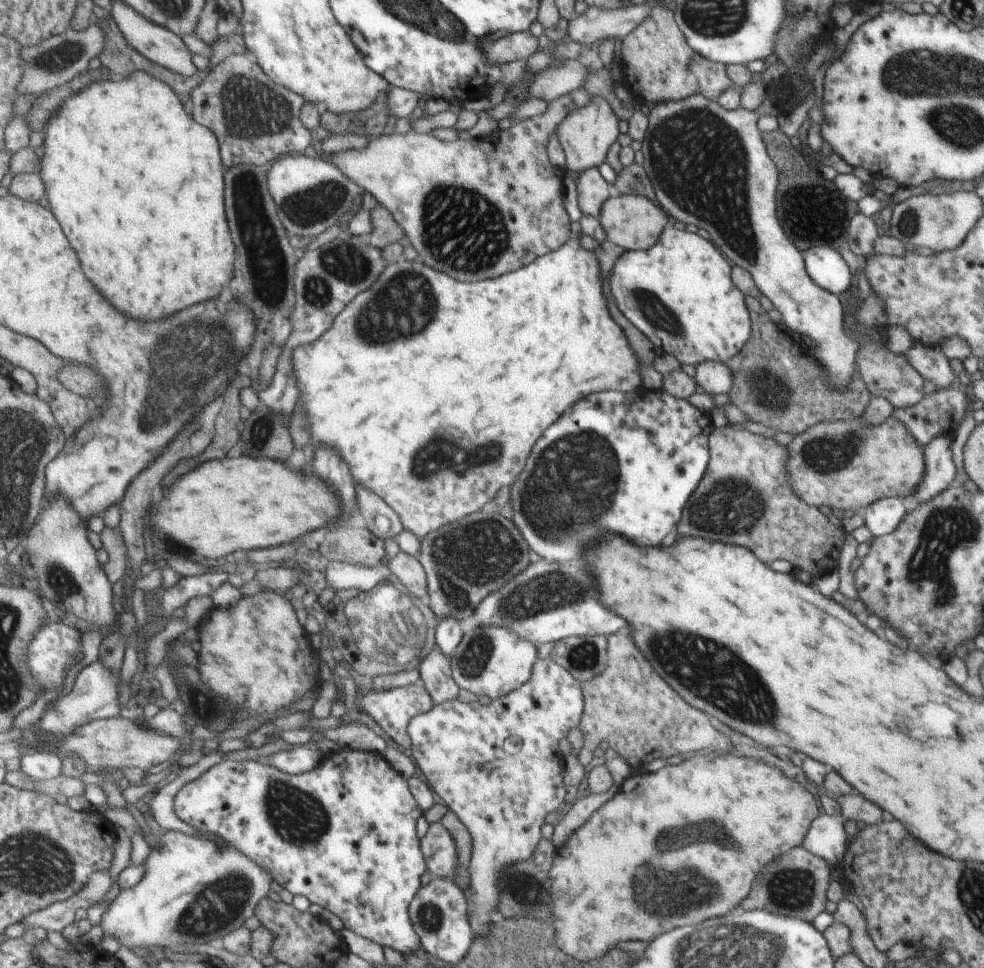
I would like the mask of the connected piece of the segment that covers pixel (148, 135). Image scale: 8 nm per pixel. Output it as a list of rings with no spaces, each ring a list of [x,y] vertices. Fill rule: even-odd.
[[[141,70],[135,71],[125,80],[86,84],[54,112],[46,123],[44,134],[44,156],[40,174],[51,210],[57,212],[57,218],[61,218],[61,226],[65,226],[65,234],[69,234],[77,250],[81,250],[81,258],[85,258],[85,270],[89,278],[93,278],[93,282],[101,286],[103,294],[115,306],[121,306],[121,310],[131,316],[153,320],[219,297],[224,286],[231,283],[236,264],[236,244],[233,244],[231,228],[225,216],[226,181],[220,140],[211,130],[196,122],[192,114],[183,110],[181,98],[167,82]]]

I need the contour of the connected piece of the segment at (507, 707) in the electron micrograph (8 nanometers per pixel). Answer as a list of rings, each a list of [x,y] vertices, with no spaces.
[[[546,658],[545,660],[538,660],[533,664],[533,670],[528,682],[525,682],[520,689],[513,690],[504,697],[496,697],[491,700],[490,704],[483,706],[478,702],[471,704],[462,704],[456,699],[443,702],[439,705],[433,705],[432,708],[425,713],[413,716],[407,724],[407,735],[409,736],[410,749],[409,756],[415,760],[417,768],[421,774],[425,776],[427,785],[431,789],[436,800],[441,801],[447,810],[452,811],[455,817],[465,826],[472,839],[472,850],[470,862],[468,863],[468,888],[463,892],[466,898],[466,903],[469,901],[475,907],[476,916],[468,914],[468,922],[472,929],[473,942],[477,937],[484,937],[490,934],[490,926],[498,917],[497,911],[494,907],[497,905],[497,898],[499,898],[497,888],[497,875],[503,874],[505,864],[514,864],[515,861],[533,859],[539,852],[537,846],[541,846],[541,830],[545,830],[545,818],[549,818],[549,814],[553,810],[557,810],[561,804],[566,804],[566,799],[569,797],[569,782],[565,782],[565,754],[561,754],[561,742],[565,742],[565,738],[570,730],[577,728],[582,720],[582,714],[585,714],[584,696],[580,682],[559,663],[553,659]]]

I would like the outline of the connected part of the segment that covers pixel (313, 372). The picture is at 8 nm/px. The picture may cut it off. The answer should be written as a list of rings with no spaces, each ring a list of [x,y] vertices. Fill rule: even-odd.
[[[578,238],[568,241],[553,253],[538,257],[536,261],[516,269],[515,272],[483,282],[457,282],[418,259],[409,262],[400,258],[395,264],[385,267],[368,290],[357,294],[357,298],[339,314],[327,333],[317,341],[301,343],[292,350],[290,362],[298,387],[296,396],[298,403],[305,409],[305,429],[310,435],[309,441],[313,451],[316,453],[322,447],[333,446],[339,452],[339,456],[349,464],[353,482],[357,486],[363,484],[363,488],[377,494],[385,504],[395,502],[387,506],[399,516],[403,530],[415,536],[417,542],[423,539],[427,532],[437,530],[443,524],[457,522],[471,512],[481,511],[483,504],[485,508],[490,506],[487,502],[497,494],[499,488],[516,481],[517,474],[527,465],[525,458],[535,440],[543,434],[547,426],[551,426],[563,414],[563,410],[571,402],[577,402],[587,394],[601,390],[627,393],[639,388],[637,360],[633,352],[627,348],[625,336],[621,338],[617,324],[609,318],[605,310],[605,298],[601,296],[597,280],[595,256],[593,252],[579,248],[577,241]]]

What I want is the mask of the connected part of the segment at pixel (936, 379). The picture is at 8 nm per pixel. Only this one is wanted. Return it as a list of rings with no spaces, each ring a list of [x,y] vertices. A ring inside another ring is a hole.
[[[913,345],[901,354],[912,369],[924,380],[931,381],[936,388],[949,388],[956,384],[956,377],[949,367],[949,360],[943,356],[938,345]]]

